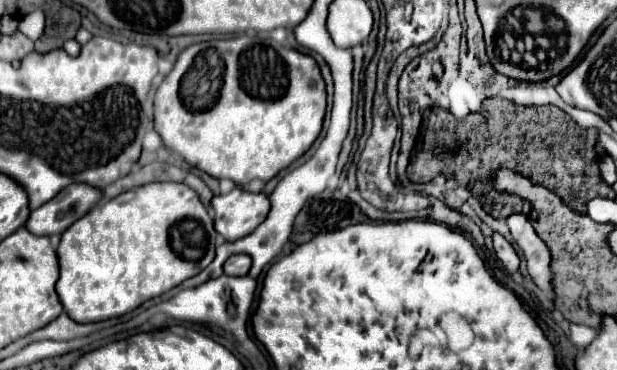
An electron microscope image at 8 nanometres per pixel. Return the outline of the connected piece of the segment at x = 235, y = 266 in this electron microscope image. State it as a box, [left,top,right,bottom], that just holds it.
[224,253,252,275]

